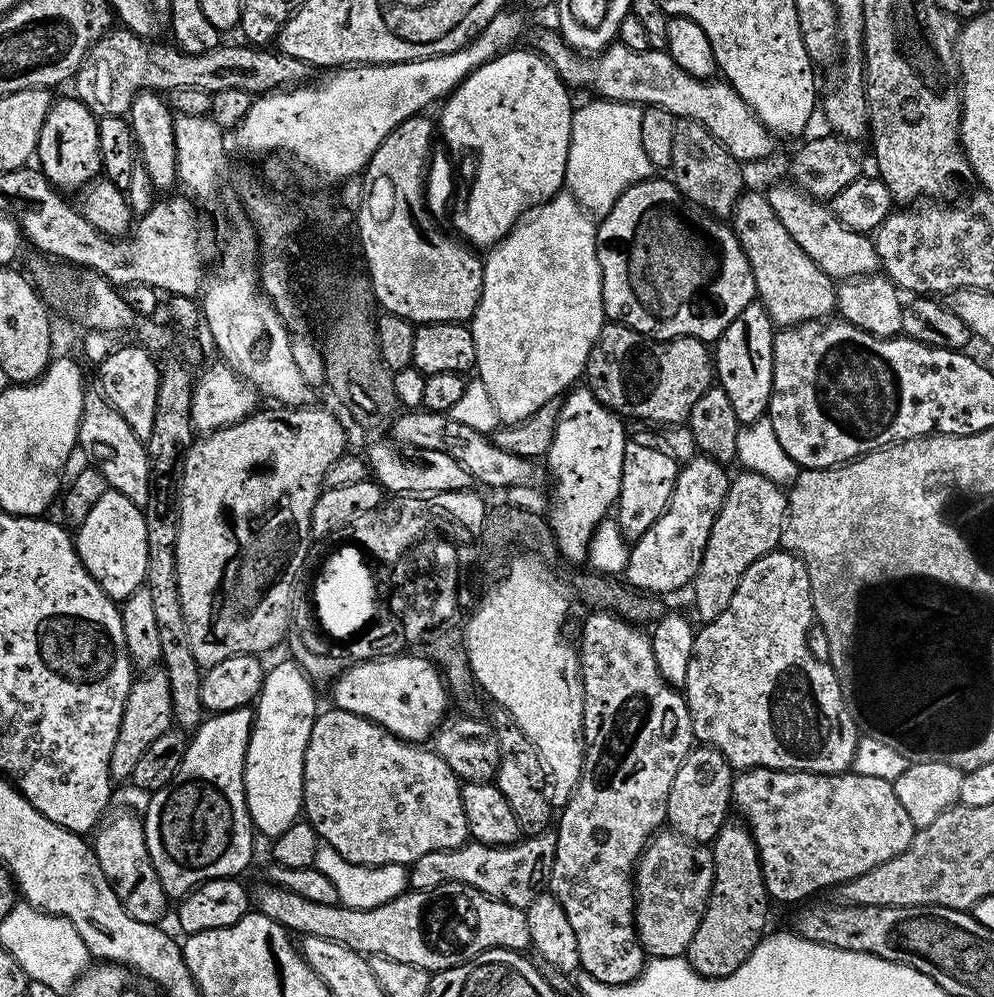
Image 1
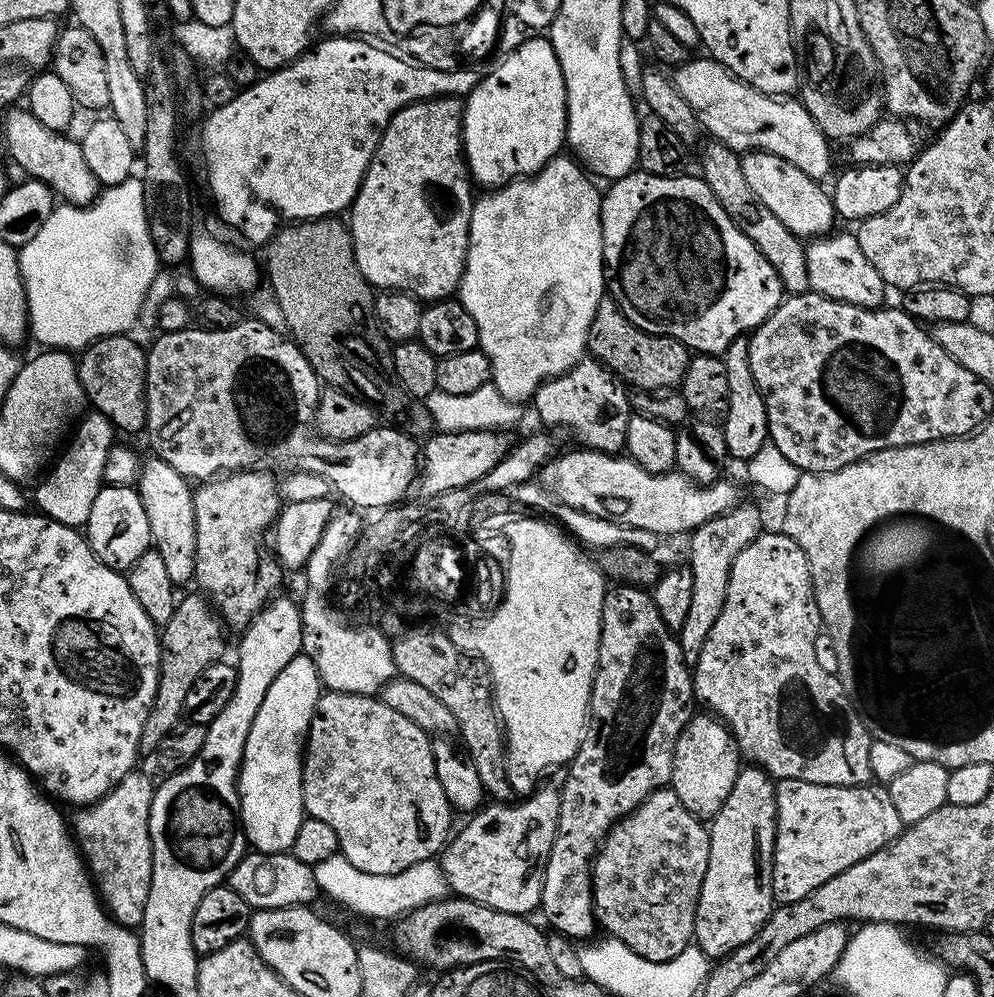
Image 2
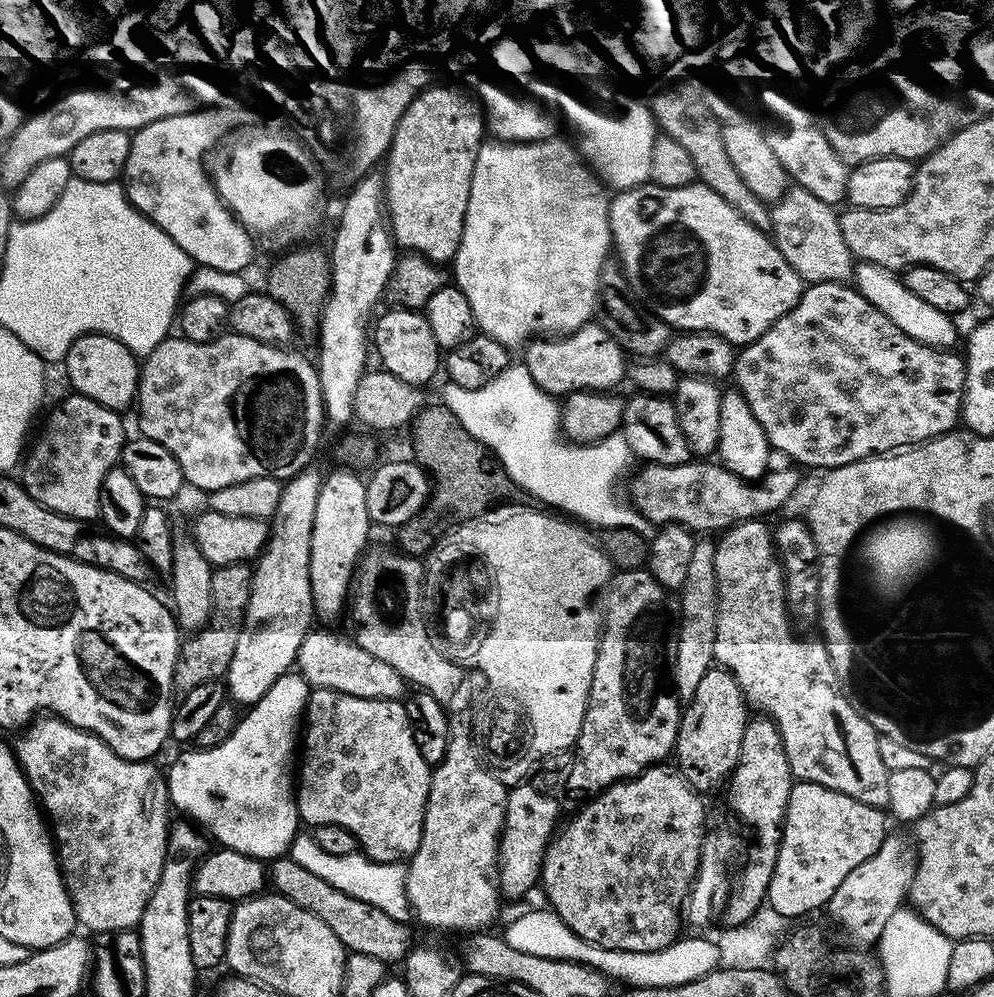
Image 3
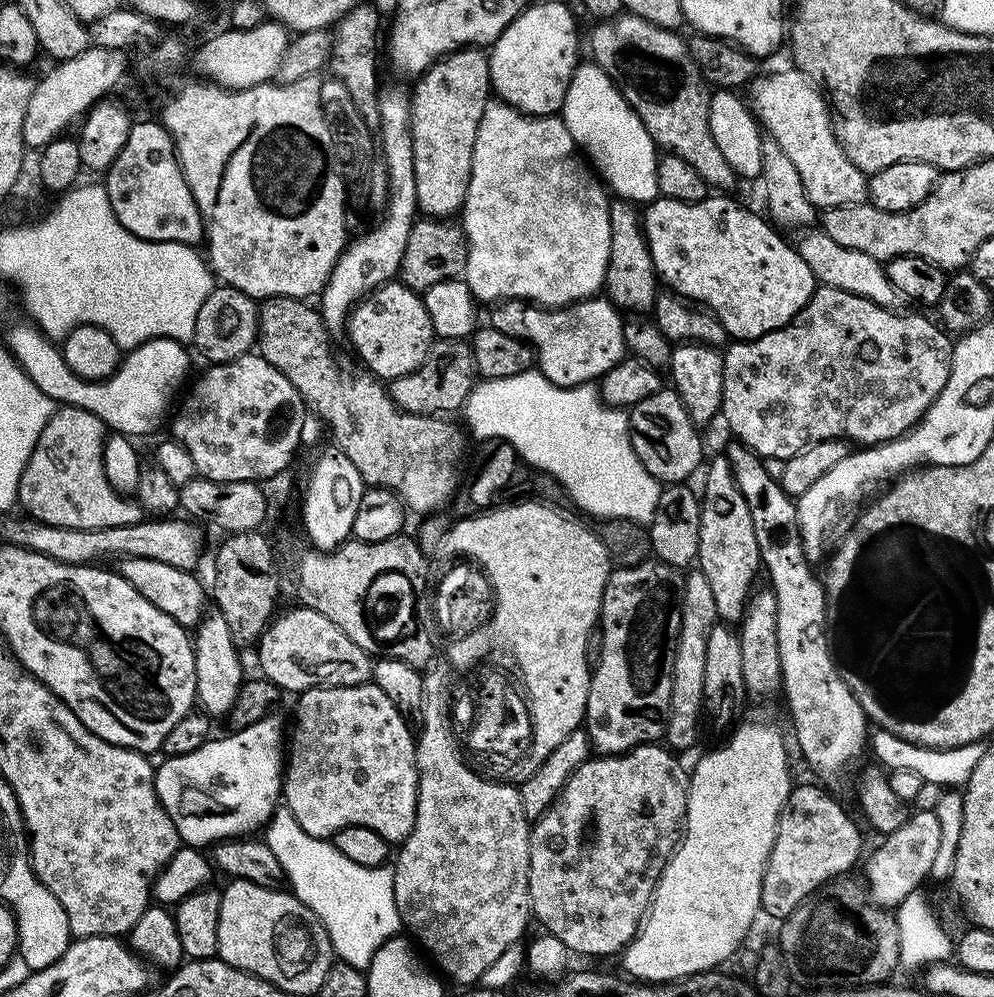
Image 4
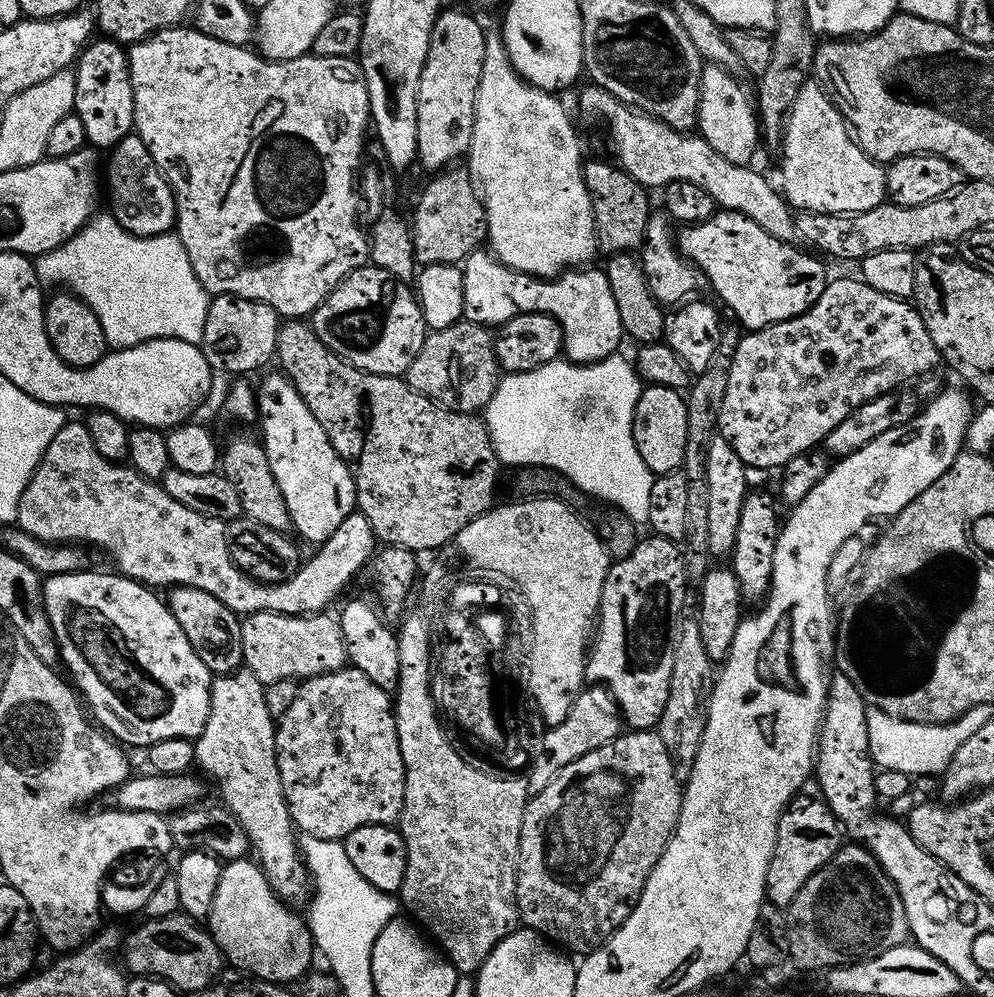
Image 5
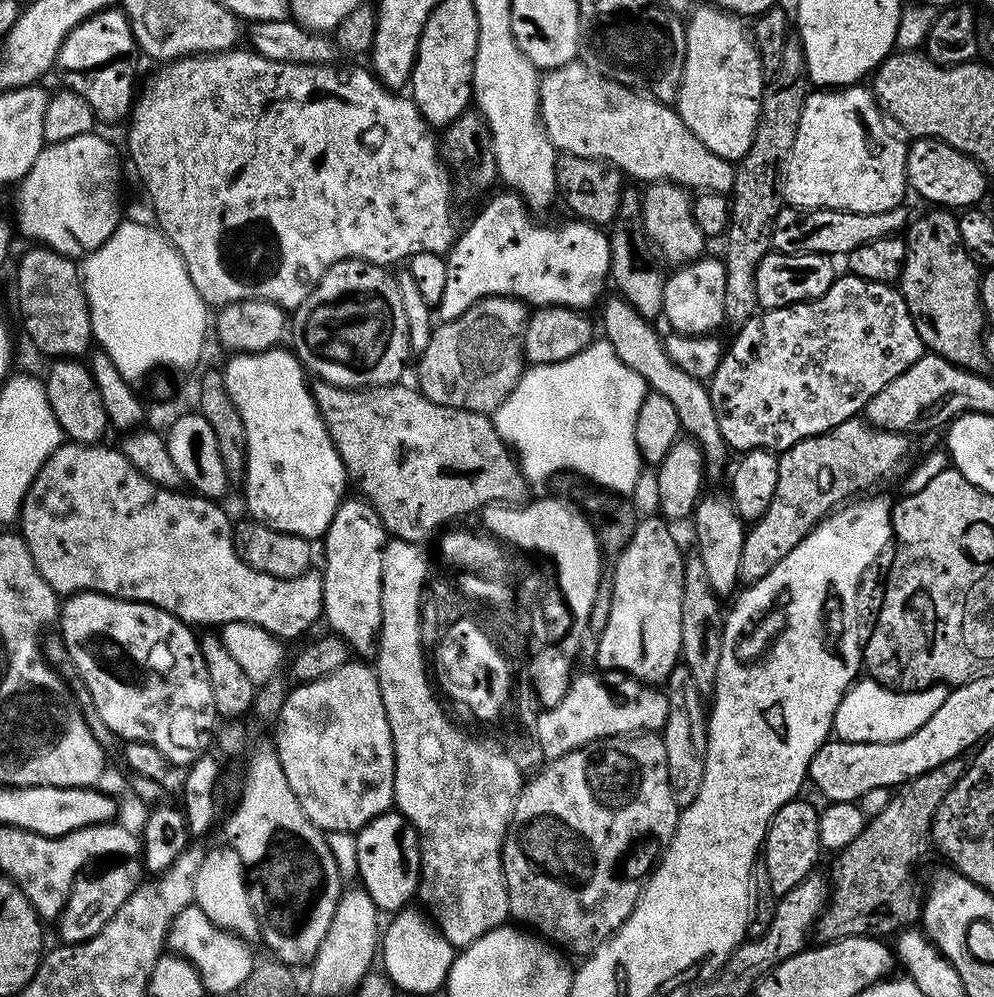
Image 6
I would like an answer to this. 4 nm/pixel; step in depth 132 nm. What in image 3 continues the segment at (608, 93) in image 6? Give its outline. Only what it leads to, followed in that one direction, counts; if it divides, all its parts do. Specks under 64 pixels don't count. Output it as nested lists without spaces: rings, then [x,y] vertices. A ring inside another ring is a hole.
[[[860,262],[854,268],[854,287],[862,294],[862,298],[866,298],[866,302],[870,302],[870,306],[878,306],[878,310],[882,310],[882,314],[886,314],[886,318],[890,318],[890,322],[894,322],[894,326],[902,330],[902,334],[910,334],[910,338],[931,348],[952,350],[957,347],[955,345],[957,321],[942,310],[928,305],[922,298],[910,294],[910,290],[906,290],[903,279],[897,273]]]

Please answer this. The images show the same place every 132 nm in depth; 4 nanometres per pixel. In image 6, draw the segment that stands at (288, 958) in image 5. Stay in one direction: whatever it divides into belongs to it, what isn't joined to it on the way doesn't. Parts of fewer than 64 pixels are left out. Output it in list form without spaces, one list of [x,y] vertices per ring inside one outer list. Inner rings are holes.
[[[214,848],[205,853],[202,866],[199,867],[195,878],[194,902],[217,927],[227,928],[228,931],[252,942],[257,939],[260,923],[256,920],[252,903],[248,901],[248,885],[244,864],[233,848]]]

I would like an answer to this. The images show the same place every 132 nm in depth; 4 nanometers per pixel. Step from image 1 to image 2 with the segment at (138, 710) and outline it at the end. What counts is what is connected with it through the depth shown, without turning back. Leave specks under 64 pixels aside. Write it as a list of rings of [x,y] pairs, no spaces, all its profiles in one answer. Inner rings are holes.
[[[181,595],[176,601],[174,614],[170,614],[170,618],[159,629],[160,677],[150,714],[146,714],[146,724],[142,726],[140,756],[144,758],[151,757],[158,744],[181,723],[184,714],[182,702],[186,702],[186,694],[190,686],[194,686],[194,678],[198,678],[206,666],[217,663],[223,657],[220,656],[224,652],[225,629],[222,621],[203,595],[195,595]]]

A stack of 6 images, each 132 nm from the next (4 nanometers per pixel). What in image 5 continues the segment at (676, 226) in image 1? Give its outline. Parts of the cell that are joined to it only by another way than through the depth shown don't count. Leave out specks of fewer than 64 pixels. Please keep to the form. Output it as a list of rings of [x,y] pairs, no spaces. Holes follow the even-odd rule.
[[[718,210],[713,216],[706,218],[706,222],[681,227],[678,232],[680,255],[697,264],[702,274],[706,274],[709,289],[714,296],[716,292],[715,299],[721,305],[724,303],[736,315],[733,316],[735,323],[744,330],[765,328],[800,316],[811,304],[818,302],[822,290],[828,285],[830,273],[824,269],[825,261],[819,255],[803,247],[795,248],[796,246],[795,243],[766,234],[766,230],[758,226],[758,222],[746,218],[741,212],[727,210]]]

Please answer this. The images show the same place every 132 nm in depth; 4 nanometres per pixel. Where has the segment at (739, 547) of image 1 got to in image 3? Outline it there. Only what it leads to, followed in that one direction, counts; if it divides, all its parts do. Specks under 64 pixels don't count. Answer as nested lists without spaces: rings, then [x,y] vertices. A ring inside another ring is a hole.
[[[697,539],[694,554],[686,573],[686,582],[679,589],[680,612],[678,608],[678,627],[676,630],[676,664],[672,667],[672,686],[677,696],[686,702],[702,682],[706,670],[714,667],[714,634],[718,630],[718,586],[714,574],[714,554],[716,540]]]

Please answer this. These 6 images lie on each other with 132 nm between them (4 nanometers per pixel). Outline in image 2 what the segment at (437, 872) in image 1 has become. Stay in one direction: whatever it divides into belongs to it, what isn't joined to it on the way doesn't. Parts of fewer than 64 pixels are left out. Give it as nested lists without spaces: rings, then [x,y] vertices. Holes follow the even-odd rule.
[[[532,802],[489,803],[449,839],[438,863],[455,895],[506,914],[528,916],[539,909],[546,862],[558,830],[558,811],[528,803]]]

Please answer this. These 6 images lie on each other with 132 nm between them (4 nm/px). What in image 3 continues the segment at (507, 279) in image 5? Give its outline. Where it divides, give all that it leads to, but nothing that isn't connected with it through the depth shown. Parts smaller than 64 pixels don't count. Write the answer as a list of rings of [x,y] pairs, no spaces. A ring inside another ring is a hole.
[[[589,322],[567,336],[536,338],[523,349],[523,367],[543,392],[563,398],[570,392],[616,390],[626,376],[626,353],[600,324]]]

